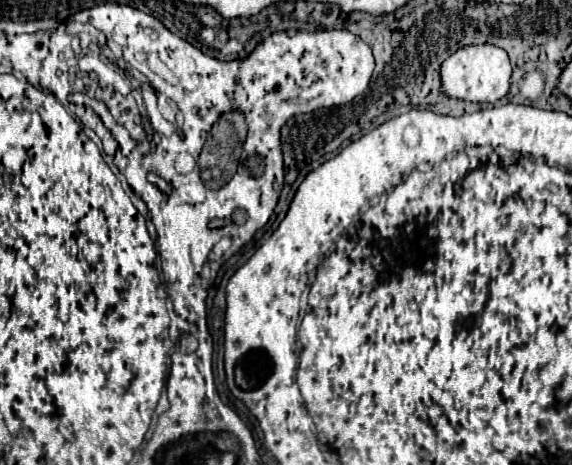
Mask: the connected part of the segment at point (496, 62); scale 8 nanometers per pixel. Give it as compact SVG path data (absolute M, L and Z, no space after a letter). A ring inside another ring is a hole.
M492 45L462 47L442 63L442 91L448 97L458 97L474 103L496 103L498 99L502 99L508 93L510 77L512 67L506 51Z

